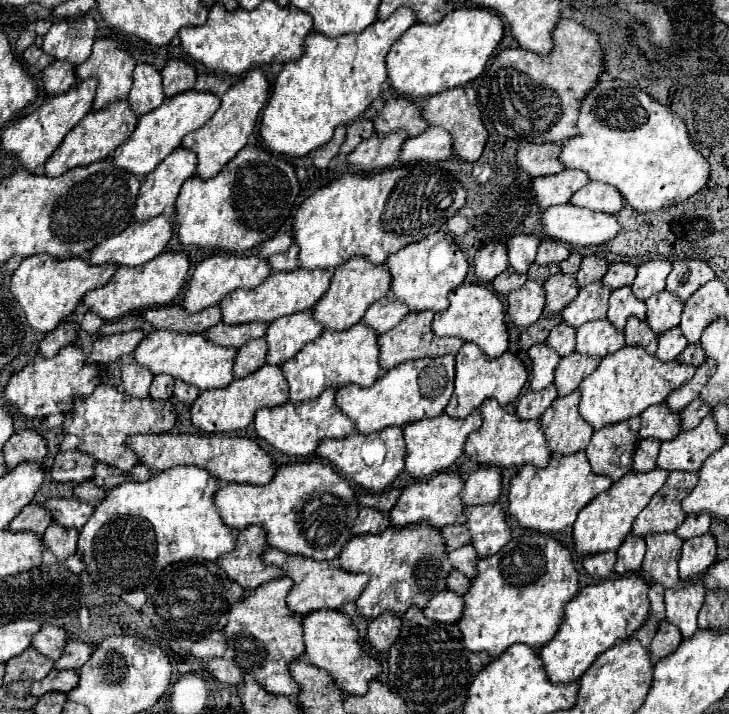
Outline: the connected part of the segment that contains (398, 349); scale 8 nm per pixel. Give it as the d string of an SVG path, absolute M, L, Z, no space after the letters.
M424 310L424 312L410 312L408 316L402 318L398 326L392 330L380 334L380 358L382 358L382 368L394 368L404 360L416 360L424 356L444 356L444 354L458 354L458 350L464 346L464 340L460 338L438 338L432 332L432 318L436 312Z

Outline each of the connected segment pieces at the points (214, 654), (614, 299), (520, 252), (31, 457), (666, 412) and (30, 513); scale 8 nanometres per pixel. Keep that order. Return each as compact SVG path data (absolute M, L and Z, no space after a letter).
M214 632L202 640L198 640L194 646L192 646L192 654L196 658L222 658L228 650L228 640L222 632Z
M630 286L624 288L616 288L610 296L610 308L608 308L608 320L618 328L624 330L626 320L630 316L636 316L640 320L646 318L646 304L642 300L638 300Z
M518 234L508 242L508 262L510 266L520 272L526 274L530 264L536 258L536 250L540 246L540 238L534 234Z
M20 430L6 442L2 452L8 470L12 470L20 462L44 462L48 450L46 440L36 430Z
M656 404L642 414L640 438L660 438L672 440L680 432L680 412L672 412L666 404Z
M28 504L10 522L10 530L32 530L32 532L40 534L40 524L50 524L50 522L52 522L52 516L50 516L48 508L44 508L42 504Z

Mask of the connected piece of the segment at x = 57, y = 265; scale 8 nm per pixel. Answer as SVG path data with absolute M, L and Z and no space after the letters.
M36 254L22 260L20 268L12 276L10 290L22 306L22 310L26 312L30 326L38 332L52 332L78 308L88 290L108 284L108 278L112 278L116 270L118 266L114 264L94 266L84 258L56 260L50 254Z

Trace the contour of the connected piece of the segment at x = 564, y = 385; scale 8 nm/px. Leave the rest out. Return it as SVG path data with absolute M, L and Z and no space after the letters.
M572 352L570 356L562 358L560 366L556 368L556 380L554 380L558 394L566 396L566 394L574 392L580 386L580 382L598 368L600 362L602 362L602 358L584 356L578 352Z

